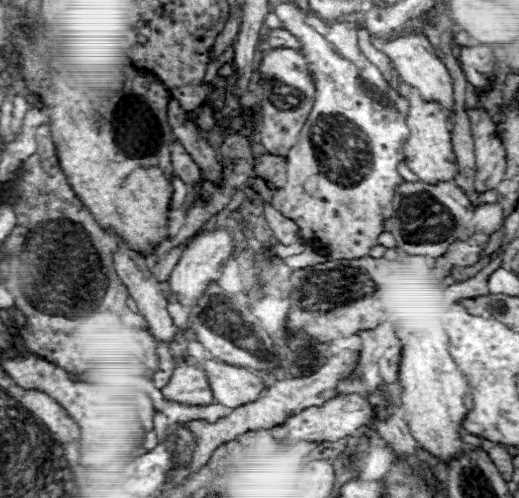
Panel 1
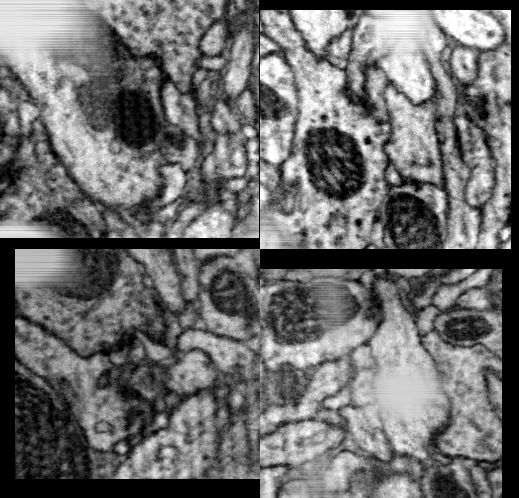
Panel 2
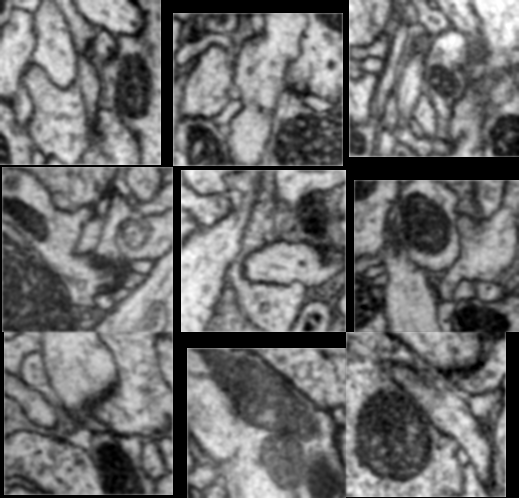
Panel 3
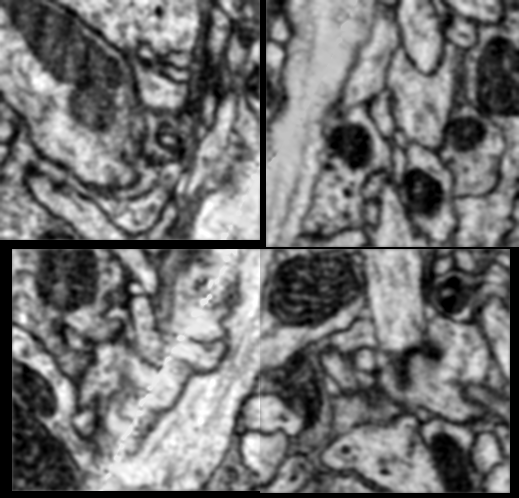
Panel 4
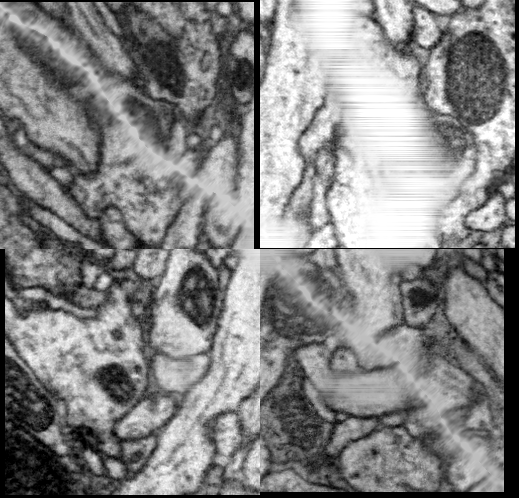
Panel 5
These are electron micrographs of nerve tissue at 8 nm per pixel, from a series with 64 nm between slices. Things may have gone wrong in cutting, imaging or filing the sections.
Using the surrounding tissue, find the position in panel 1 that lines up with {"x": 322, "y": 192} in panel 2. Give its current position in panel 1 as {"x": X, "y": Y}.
{"x": 330, "y": 182}

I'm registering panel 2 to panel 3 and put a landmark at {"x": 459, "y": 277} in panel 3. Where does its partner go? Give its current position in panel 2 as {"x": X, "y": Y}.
{"x": 434, "y": 283}

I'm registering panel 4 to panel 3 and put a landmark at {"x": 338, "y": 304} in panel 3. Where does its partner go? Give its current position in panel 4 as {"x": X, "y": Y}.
{"x": 325, "y": 453}

